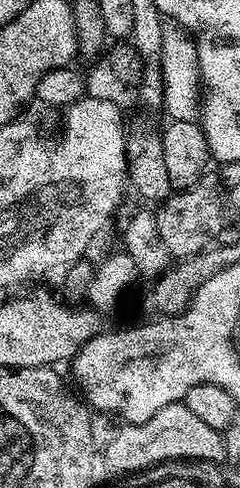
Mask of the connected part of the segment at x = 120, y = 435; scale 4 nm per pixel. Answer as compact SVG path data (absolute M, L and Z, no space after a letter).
M183 402L168 404L154 414L154 418L146 418L141 424L125 423L115 433L111 433L107 444L102 448L102 460L109 464L116 472L140 472L143 468L152 468L163 460L216 460L224 459L224 437L221 432L214 430L214 426L206 426Z

